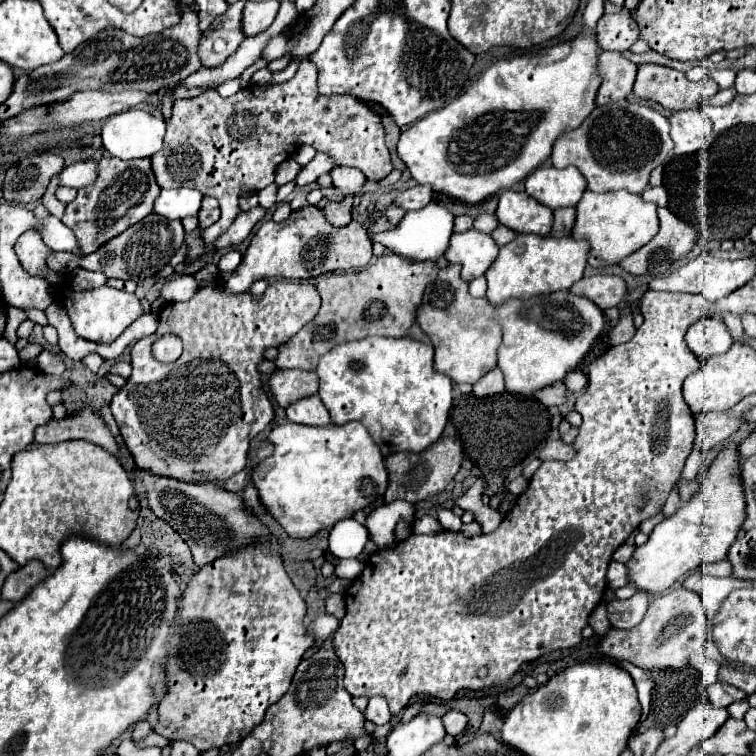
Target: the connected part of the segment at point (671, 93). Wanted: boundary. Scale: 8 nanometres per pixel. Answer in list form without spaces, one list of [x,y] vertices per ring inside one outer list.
[[[638,65],[638,77],[634,83],[634,95],[660,103],[664,109],[680,111],[704,103],[720,91],[718,83],[706,77],[700,83],[692,83],[684,73],[662,65]]]

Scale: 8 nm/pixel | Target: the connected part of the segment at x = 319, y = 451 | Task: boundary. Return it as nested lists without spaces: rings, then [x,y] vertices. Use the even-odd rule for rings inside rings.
[[[350,421],[340,427],[282,423],[270,431],[268,439],[274,443],[274,453],[252,469],[252,481],[258,489],[262,505],[292,537],[312,537],[322,529],[330,529],[336,521],[372,507],[388,489],[388,471],[380,447],[374,443],[368,429],[358,421]]]

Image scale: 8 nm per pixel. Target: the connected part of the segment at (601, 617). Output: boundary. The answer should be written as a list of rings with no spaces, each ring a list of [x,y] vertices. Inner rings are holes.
[[[602,601],[596,609],[594,609],[594,613],[590,615],[590,627],[598,633],[598,635],[606,635],[610,629],[612,629],[612,625],[610,625],[610,621],[608,621],[608,613],[606,613],[606,603]]]

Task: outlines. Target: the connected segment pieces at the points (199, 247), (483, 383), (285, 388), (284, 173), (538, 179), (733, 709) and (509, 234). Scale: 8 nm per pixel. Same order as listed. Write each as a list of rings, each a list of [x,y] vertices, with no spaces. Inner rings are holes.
[[[188,233],[188,235],[186,235],[186,241],[188,241],[188,245],[190,245],[188,255],[186,255],[186,261],[192,261],[192,259],[196,259],[196,257],[200,257],[200,255],[204,253],[204,243],[202,243],[202,237],[200,237],[200,235]]]
[[[492,369],[490,373],[486,373],[476,385],[474,385],[474,395],[476,397],[490,397],[490,395],[498,395],[504,391],[504,379],[500,369]]]
[[[282,369],[270,379],[270,389],[280,407],[288,407],[292,401],[318,393],[318,375],[302,369]]]
[[[292,157],[286,159],[286,161],[282,161],[282,163],[278,165],[278,169],[276,169],[276,185],[284,185],[284,183],[292,181],[292,179],[298,175],[300,169],[302,169],[302,167],[300,167]]]
[[[542,165],[526,179],[526,193],[550,209],[576,205],[582,199],[584,191],[584,175],[580,175],[574,165],[564,169]]]
[[[742,699],[742,701],[732,703],[732,705],[728,707],[728,713],[730,713],[730,717],[734,717],[734,719],[744,719],[744,713],[746,713],[748,709],[750,709],[748,701],[746,701],[746,699]]]
[[[498,225],[490,235],[492,235],[492,239],[496,241],[496,245],[498,245],[498,247],[504,247],[506,243],[510,243],[510,241],[516,237],[516,233],[514,233],[512,229],[504,227],[504,225]]]

